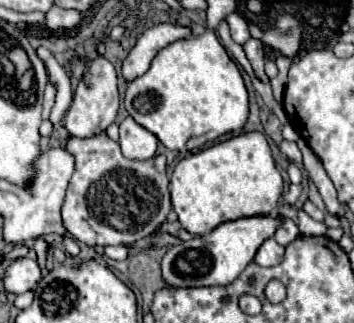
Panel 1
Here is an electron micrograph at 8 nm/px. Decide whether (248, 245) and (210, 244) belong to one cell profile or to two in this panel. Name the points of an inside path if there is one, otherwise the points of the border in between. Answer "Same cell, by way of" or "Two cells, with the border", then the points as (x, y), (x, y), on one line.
Same cell, by way of (246, 237)

